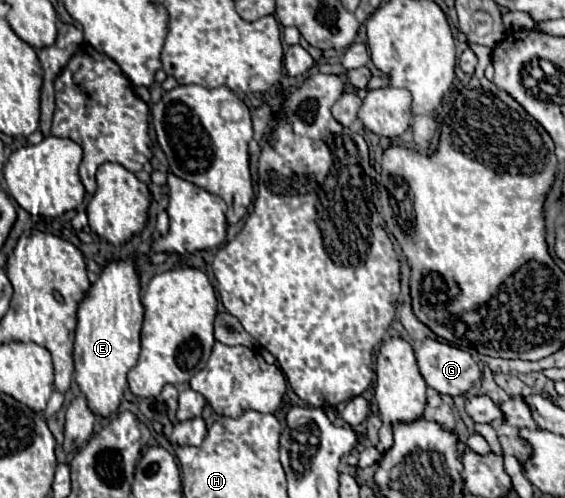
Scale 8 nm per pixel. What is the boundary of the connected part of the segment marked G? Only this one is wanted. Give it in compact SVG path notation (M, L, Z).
M436 339L422 341L416 361L424 381L442 395L464 395L480 379L480 367L470 353Z

